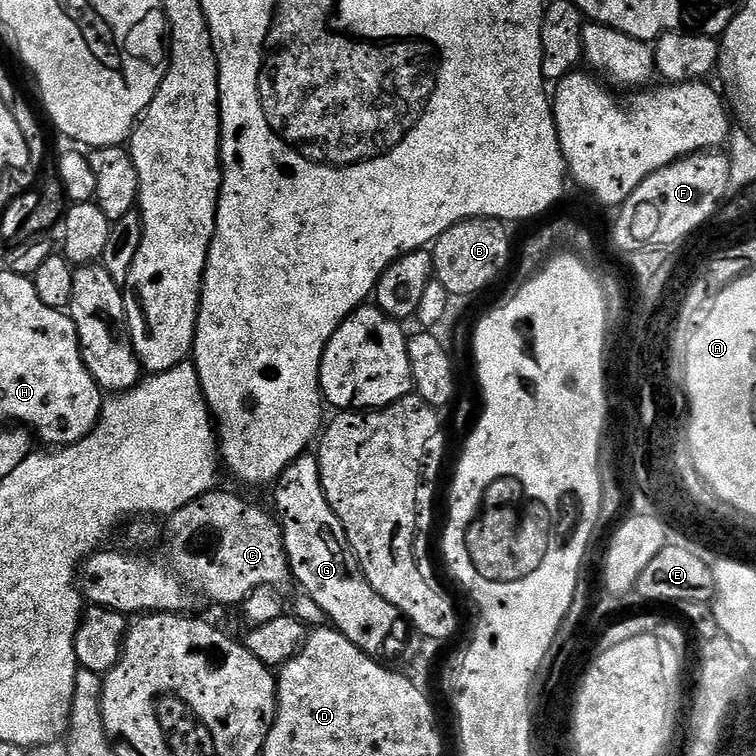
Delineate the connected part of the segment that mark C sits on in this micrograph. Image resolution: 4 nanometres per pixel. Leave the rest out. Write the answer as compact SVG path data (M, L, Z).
M213 490L204 496L199 496L194 502L190 502L186 506L182 506L177 512L173 512L166 524L166 535L163 537L162 543L159 545L157 556L144 556L148 554L132 554L136 556L127 556L124 552L104 552L105 550L97 550L80 565L78 569L78 587L82 593L83 599L89 605L98 608L109 608L115 612L125 614L147 614L150 612L174 612L177 614L187 613L192 610L199 596L205 596L208 600L213 600L216 604L235 604L239 605L248 596L251 595L256 588L273 588L278 584L289 583L290 569L288 566L288 555L284 549L284 534L281 525L275 519L271 520L262 509L256 504L251 504L248 500L243 500L240 496L235 496L232 492L220 492L221 490Z

